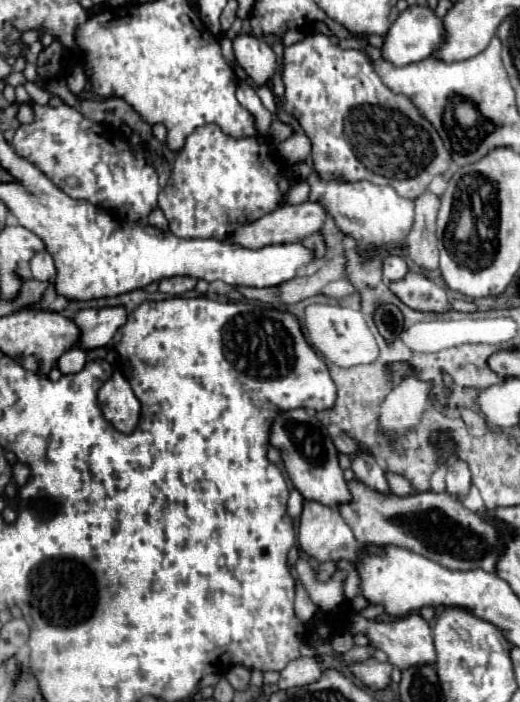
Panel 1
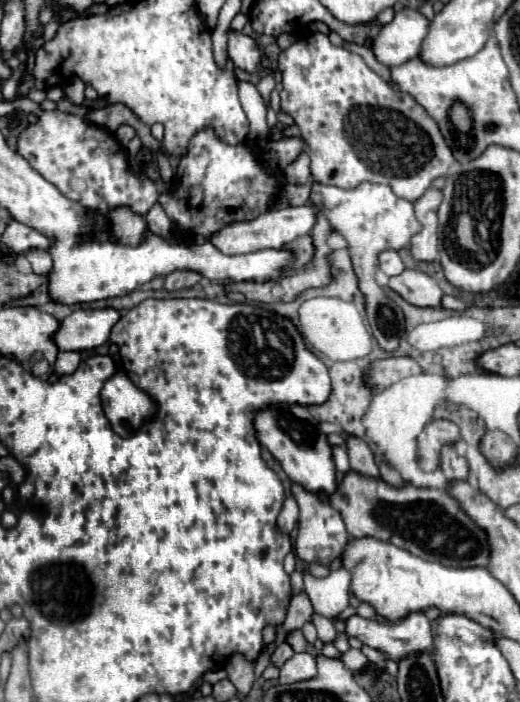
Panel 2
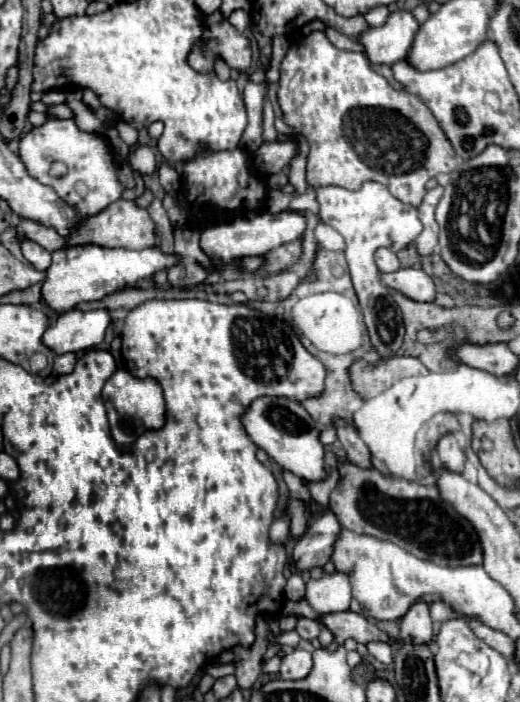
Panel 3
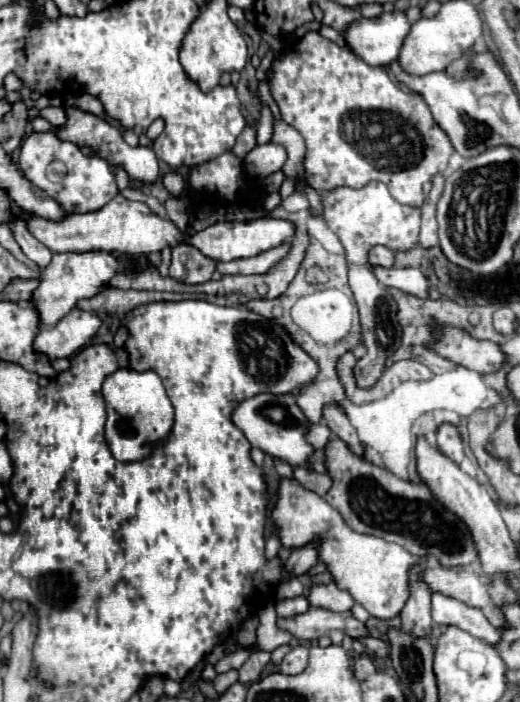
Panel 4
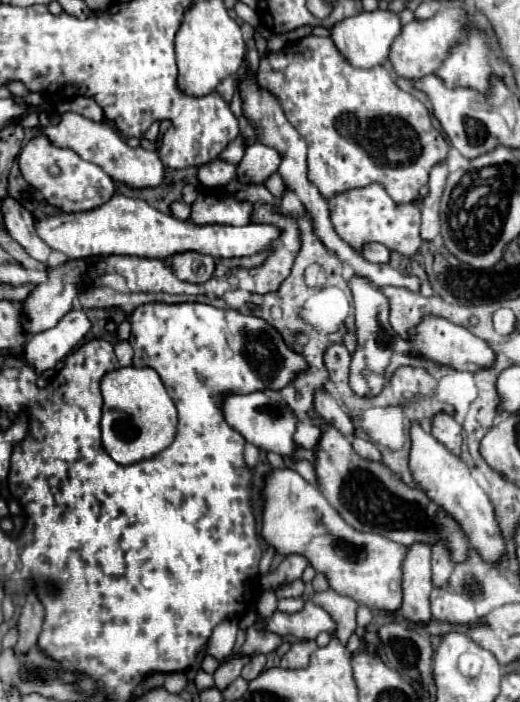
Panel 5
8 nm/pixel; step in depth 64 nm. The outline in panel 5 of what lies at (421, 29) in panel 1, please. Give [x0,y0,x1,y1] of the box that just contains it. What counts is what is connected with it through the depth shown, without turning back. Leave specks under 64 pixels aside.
[330,10,402,68]

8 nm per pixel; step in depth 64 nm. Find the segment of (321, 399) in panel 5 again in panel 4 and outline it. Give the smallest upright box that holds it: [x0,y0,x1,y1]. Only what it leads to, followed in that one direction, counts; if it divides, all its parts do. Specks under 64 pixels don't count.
[324,404,364,456]

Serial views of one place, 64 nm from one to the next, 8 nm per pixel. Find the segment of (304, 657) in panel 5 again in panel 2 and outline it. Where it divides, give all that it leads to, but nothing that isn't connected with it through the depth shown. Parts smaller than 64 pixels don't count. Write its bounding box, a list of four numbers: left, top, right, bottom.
[280,652,316,684]

